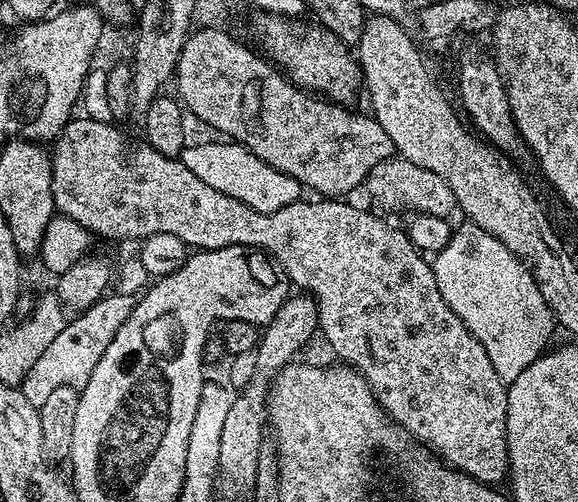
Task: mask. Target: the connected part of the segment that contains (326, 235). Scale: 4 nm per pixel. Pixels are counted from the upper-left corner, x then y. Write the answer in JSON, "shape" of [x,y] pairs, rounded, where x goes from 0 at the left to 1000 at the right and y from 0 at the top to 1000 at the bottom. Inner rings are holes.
{"shape":[[[126,233],[118,239],[116,249],[104,259],[102,269],[97,271],[93,283],[87,293],[87,307],[90,313],[90,375],[93,376],[93,408],[97,410],[99,422],[106,430],[114,434],[125,434],[135,444],[135,448],[145,450],[154,464],[161,470],[176,468],[183,476],[235,476],[234,480],[247,480],[253,472],[260,472],[266,464],[301,464],[301,472],[308,472],[318,484],[325,486],[327,494],[332,496],[365,496],[369,492],[439,492],[446,500],[455,500],[458,508],[469,512],[481,526],[483,538],[495,550],[500,566],[507,574],[517,576],[521,582],[531,584],[547,598],[547,639],[550,645],[552,665],[561,665],[564,681],[574,689],[574,699],[583,707],[590,725],[609,731],[616,741],[628,751],[633,761],[640,767],[640,775],[651,787],[651,797],[657,801],[659,811],[671,821],[671,829],[685,841],[687,847],[699,853],[721,882],[728,886],[739,886],[760,912],[766,914],[777,930],[782,930],[787,938],[798,938],[806,942],[813,950],[820,950],[827,958],[843,962],[846,966],[865,966],[865,960],[881,952],[879,944],[879,880],[875,878],[875,799],[879,797],[879,775],[872,761],[862,751],[862,743],[855,743],[855,727],[848,727],[848,711],[841,711],[841,695],[834,695],[830,681],[817,669],[813,655],[806,655],[806,647],[799,647],[799,639],[792,631],[792,624],[785,624],[785,616],[779,616],[779,608],[772,608],[772,600],[765,600],[765,584],[758,584],[758,560],[751,552],[747,542],[746,522],[715,488],[706,470],[704,458],[694,456],[692,460],[685,452],[676,452],[664,436],[656,436],[651,428],[642,428],[637,420],[628,420],[623,412],[614,412],[609,404],[595,404],[602,400],[590,400],[581,392],[554,392],[545,400],[548,404],[526,404],[528,400],[514,400],[495,408],[495,416],[481,416],[474,424],[446,424],[439,416],[433,416],[426,408],[419,408],[415,400],[401,392],[391,392],[391,384],[377,384],[377,376],[370,376],[365,369],[356,369],[356,361],[348,361],[346,355],[336,353],[336,345],[329,345],[329,337],[322,337],[322,329],[310,315],[296,317],[287,313],[280,305],[273,305],[265,293],[254,289],[244,289],[235,293],[228,303],[221,303],[221,285],[215,279],[215,269],[206,261],[199,243],[178,245],[176,241],[159,239],[151,233]]]}

